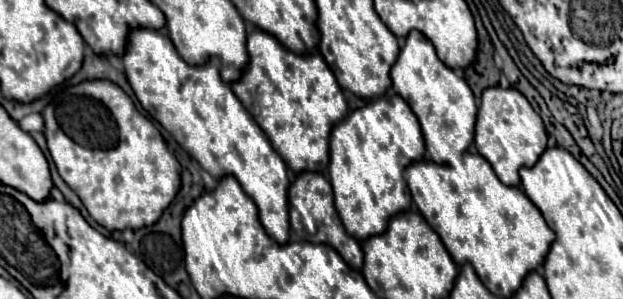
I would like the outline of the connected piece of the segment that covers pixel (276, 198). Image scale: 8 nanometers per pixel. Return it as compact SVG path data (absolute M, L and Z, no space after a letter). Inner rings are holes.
M134 29L128 37L128 49L122 61L126 77L150 117L156 119L202 169L214 175L214 179L226 175L236 177L244 193L256 203L266 233L284 245L290 237L290 179L286 163L272 149L258 123L234 97L230 85L222 81L220 61L210 59L204 65L188 65L178 55L168 35L154 29Z

